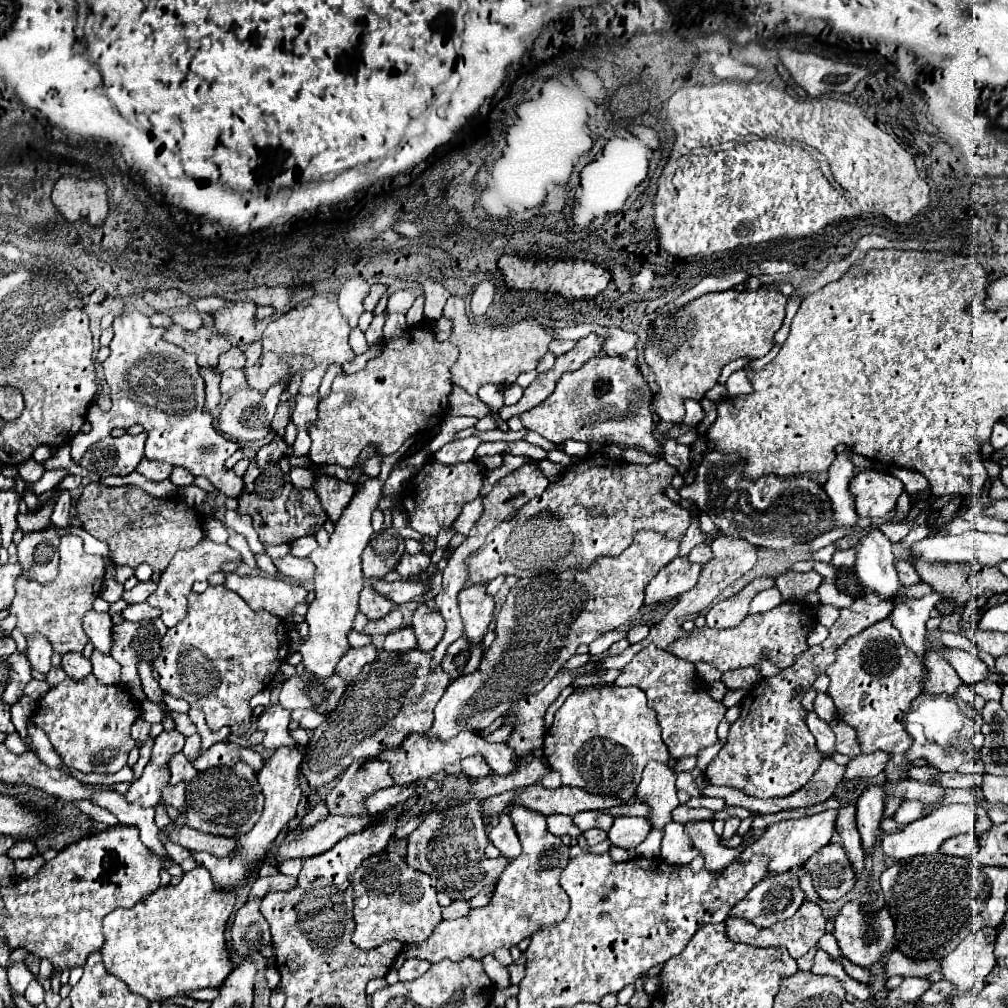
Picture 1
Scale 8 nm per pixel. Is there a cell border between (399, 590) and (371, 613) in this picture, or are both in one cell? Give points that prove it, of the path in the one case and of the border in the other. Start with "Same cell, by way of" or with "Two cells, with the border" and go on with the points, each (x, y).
Two cells, with the border (367, 582), (371, 584), (371, 586), (378, 593), (381, 593), (384, 597), (387, 597), (396, 605)

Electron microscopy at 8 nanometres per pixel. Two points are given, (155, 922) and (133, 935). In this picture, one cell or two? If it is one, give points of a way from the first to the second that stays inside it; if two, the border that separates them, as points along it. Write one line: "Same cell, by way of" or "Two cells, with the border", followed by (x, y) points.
Same cell, by way of (146, 930)

